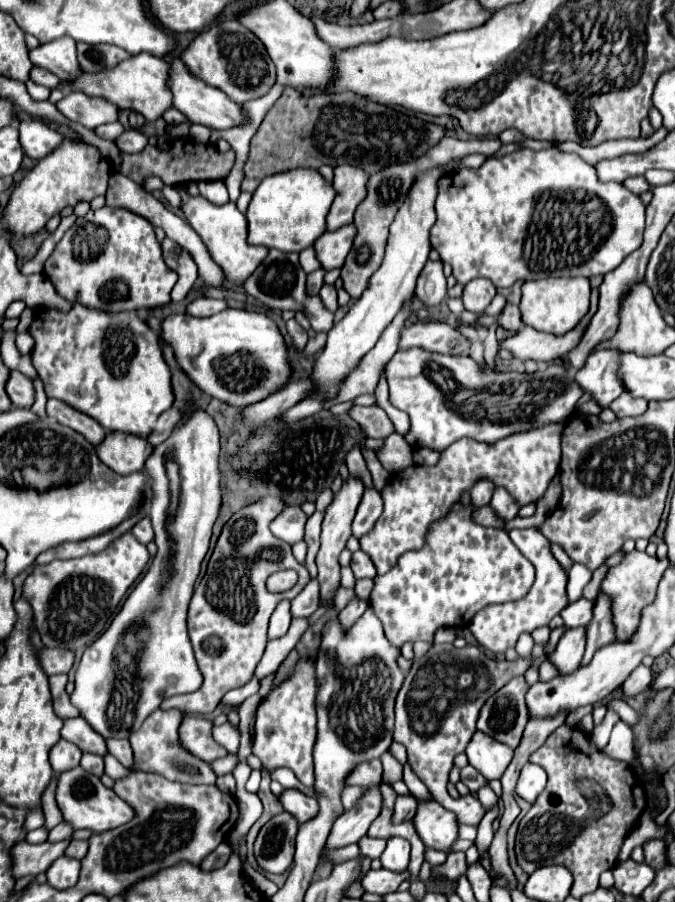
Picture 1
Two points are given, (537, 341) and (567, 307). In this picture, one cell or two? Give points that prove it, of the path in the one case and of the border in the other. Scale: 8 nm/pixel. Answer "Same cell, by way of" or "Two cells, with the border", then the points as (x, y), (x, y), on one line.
Two cells, with the border (526, 325), (532, 326), (532, 328), (540, 332), (559, 336), (576, 328), (583, 319)

